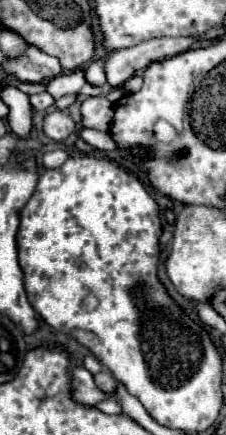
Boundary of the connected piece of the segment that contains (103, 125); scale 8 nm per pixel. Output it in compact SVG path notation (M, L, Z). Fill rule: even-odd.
M89 97L81 103L81 115L83 115L83 125L87 129L99 129L99 131L109 131L111 119L113 119L113 103L109 103L107 97Z

